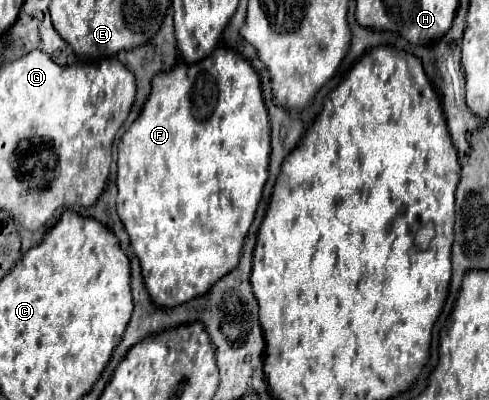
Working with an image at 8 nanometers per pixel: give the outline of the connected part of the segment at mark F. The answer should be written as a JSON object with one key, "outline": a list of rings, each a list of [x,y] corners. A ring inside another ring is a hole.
{"outline":[[[219,46],[211,56],[199,60],[197,64],[181,62],[173,70],[161,72],[153,78],[153,90],[151,90],[149,100],[145,102],[139,118],[123,134],[123,138],[117,146],[117,168],[119,168],[117,170],[117,188],[119,188],[117,212],[131,238],[131,248],[141,262],[145,286],[151,294],[151,300],[157,306],[173,308],[173,306],[185,304],[185,302],[205,294],[205,290],[209,290],[209,286],[213,286],[213,282],[217,282],[217,278],[221,278],[221,276],[229,274],[229,270],[237,268],[245,234],[249,232],[249,226],[255,218],[257,206],[263,196],[263,186],[269,178],[269,156],[271,156],[271,124],[269,124],[269,116],[267,116],[263,92],[261,92],[261,80],[243,56],[239,56],[237,52],[233,52],[229,48]]]}

